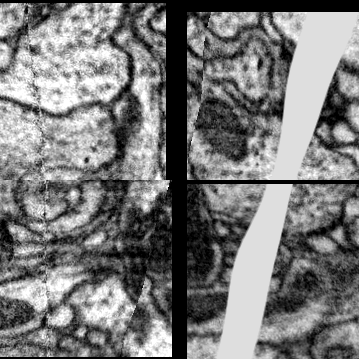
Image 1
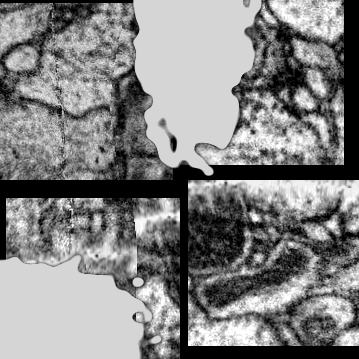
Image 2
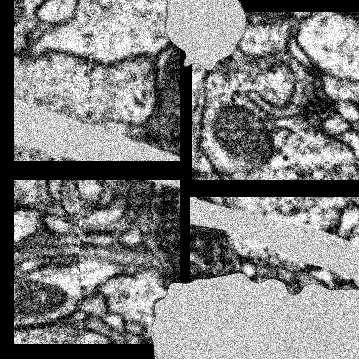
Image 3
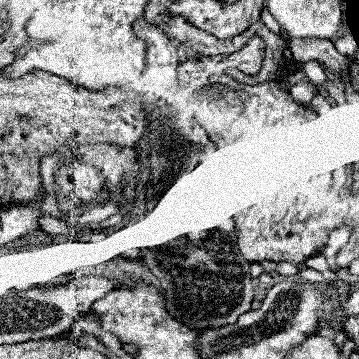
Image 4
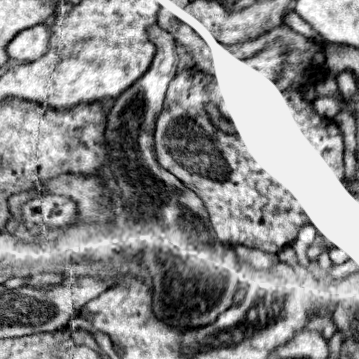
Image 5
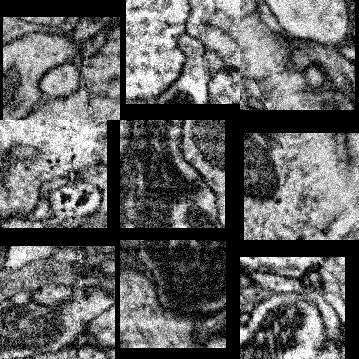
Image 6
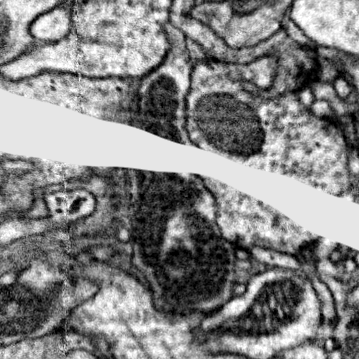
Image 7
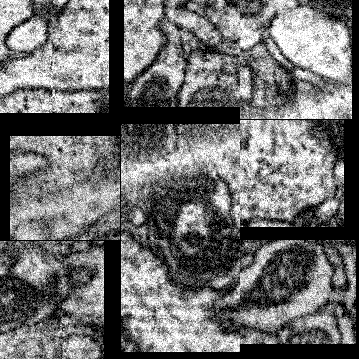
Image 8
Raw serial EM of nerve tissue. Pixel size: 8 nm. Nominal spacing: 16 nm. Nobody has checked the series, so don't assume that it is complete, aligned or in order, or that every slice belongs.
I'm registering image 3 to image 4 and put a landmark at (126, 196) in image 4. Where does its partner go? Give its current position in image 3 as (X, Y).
(129, 201)

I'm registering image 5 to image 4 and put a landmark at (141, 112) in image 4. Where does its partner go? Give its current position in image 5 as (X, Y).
(104, 138)

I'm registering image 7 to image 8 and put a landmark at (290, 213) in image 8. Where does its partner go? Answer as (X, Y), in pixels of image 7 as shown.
(292, 245)

